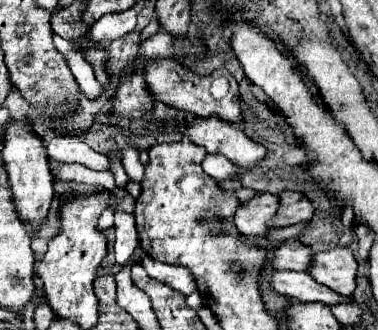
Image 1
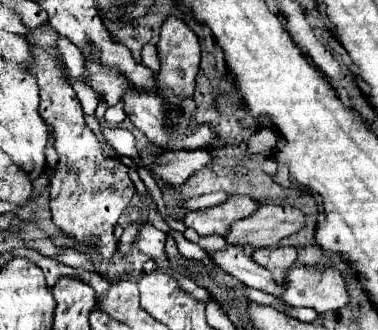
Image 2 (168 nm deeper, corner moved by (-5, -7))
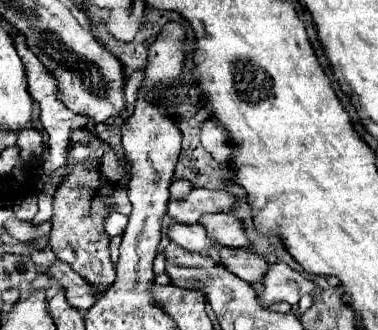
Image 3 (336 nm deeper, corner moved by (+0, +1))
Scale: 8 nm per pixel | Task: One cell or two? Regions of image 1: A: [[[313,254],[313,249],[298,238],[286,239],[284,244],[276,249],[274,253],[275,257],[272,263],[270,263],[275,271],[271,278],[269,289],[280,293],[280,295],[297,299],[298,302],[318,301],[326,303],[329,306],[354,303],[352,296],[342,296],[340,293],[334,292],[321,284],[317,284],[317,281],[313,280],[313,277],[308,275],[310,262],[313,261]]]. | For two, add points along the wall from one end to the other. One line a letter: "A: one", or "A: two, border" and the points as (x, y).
A: two, border (275, 270), (291, 270), (307, 272)

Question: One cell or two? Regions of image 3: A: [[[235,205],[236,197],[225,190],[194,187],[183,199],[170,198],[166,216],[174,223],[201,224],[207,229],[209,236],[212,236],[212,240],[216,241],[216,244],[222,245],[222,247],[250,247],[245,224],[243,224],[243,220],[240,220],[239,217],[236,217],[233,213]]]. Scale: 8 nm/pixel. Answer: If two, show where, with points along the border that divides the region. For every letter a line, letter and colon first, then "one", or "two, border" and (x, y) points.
A: two, border (232, 211), (205, 214), (198, 222)

